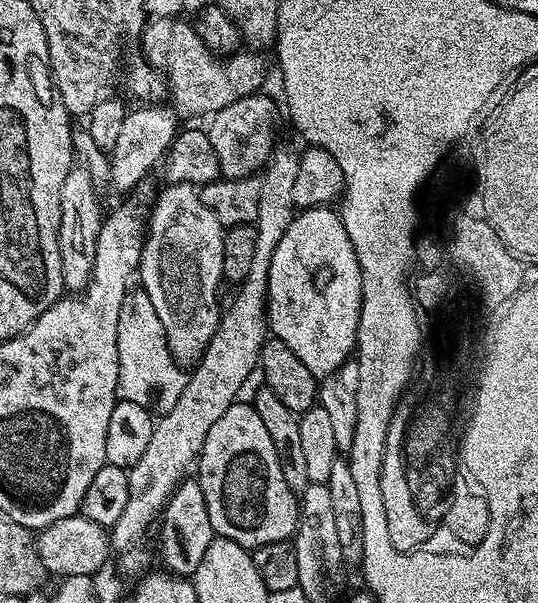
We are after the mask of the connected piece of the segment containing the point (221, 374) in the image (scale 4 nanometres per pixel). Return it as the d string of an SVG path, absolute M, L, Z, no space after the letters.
M275 147L270 159L260 172L260 210L256 210L253 225L256 230L256 258L248 269L248 278L244 278L234 296L234 305L221 313L216 334L206 344L202 356L193 365L187 375L184 394L180 402L172 406L168 413L157 417L152 439L148 441L148 450L128 469L128 503L124 505L124 514L108 529L111 549L121 554L129 548L139 547L150 526L155 525L170 499L171 493L182 483L186 472L191 471L204 446L204 438L212 425L224 415L224 410L239 399L244 382L252 370L259 367L262 343L268 339L268 321L266 318L266 291L268 290L268 266L280 238L293 222L296 209L292 202L292 186L298 165L299 153L290 148Z

